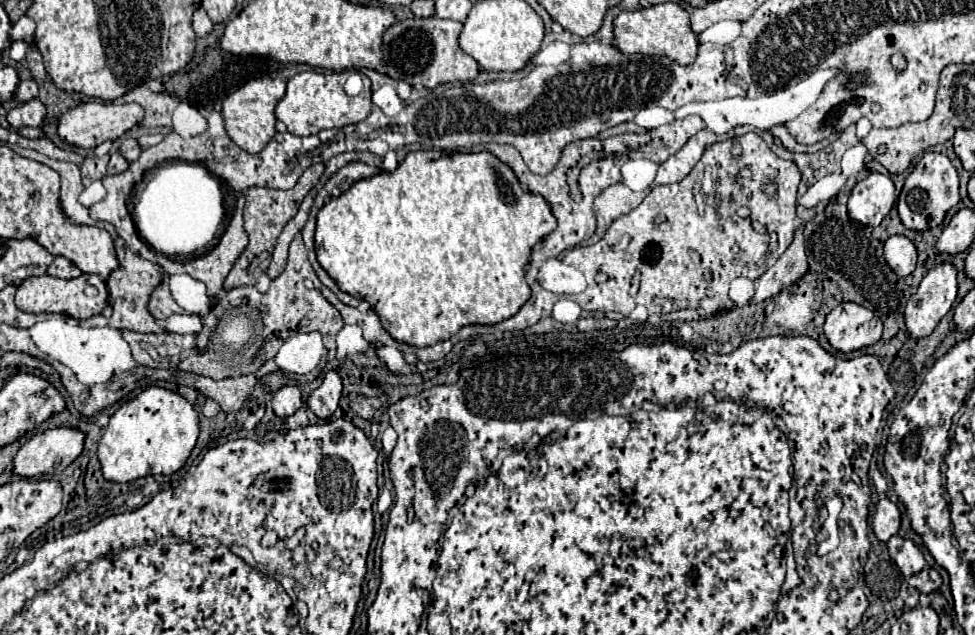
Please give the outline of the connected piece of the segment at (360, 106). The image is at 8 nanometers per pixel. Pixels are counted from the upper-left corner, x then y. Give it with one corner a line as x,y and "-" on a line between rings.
305,71
305,73
297,73
287,81
287,91
283,95
283,99
277,103
275,115
279,121
285,123
287,131
299,137
309,137
315,135
323,129
333,129
333,127
345,127
345,125
353,125
359,121
365,121
371,113
371,81
365,75
365,89
361,95
357,97
349,97
343,91
345,79
347,79
347,71
341,73
319,73
319,71

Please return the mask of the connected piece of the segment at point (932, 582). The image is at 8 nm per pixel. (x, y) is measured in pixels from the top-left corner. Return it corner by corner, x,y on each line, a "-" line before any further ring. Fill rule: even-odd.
925,567
923,571
919,571
909,579
909,585
919,589
921,593
931,593
941,587
941,575
933,567

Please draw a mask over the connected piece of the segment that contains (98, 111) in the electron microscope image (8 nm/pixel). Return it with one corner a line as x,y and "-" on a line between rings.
89,101
81,103
75,109
69,109
67,113
61,115
59,119
59,137
71,145
83,147
83,149
93,149
99,143
111,139
119,139
123,133
127,133
131,127
135,127
143,119
143,107
137,103
101,103
101,101

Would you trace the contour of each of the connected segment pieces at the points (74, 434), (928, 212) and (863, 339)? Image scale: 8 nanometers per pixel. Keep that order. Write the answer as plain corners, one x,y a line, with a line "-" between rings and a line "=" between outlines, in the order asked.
73,427
47,429
19,449
13,457
13,473
19,477
61,473
81,455
83,441
85,435
=
927,151
915,169
907,175
903,191
897,199
897,209
903,225
913,231
939,227
947,211
959,203
959,177
953,163
943,153
=
857,303
837,305
825,321
825,337
841,353
875,345
881,339
881,331
883,323
879,315

